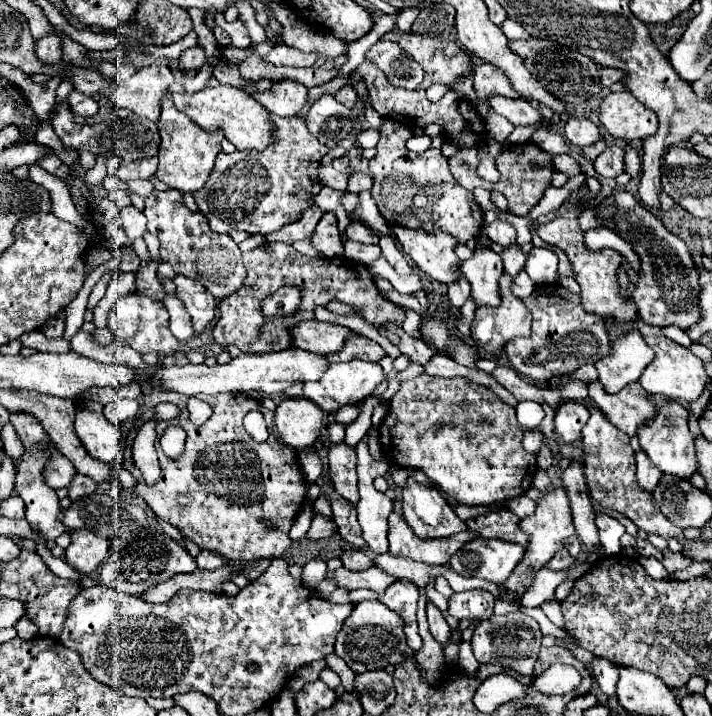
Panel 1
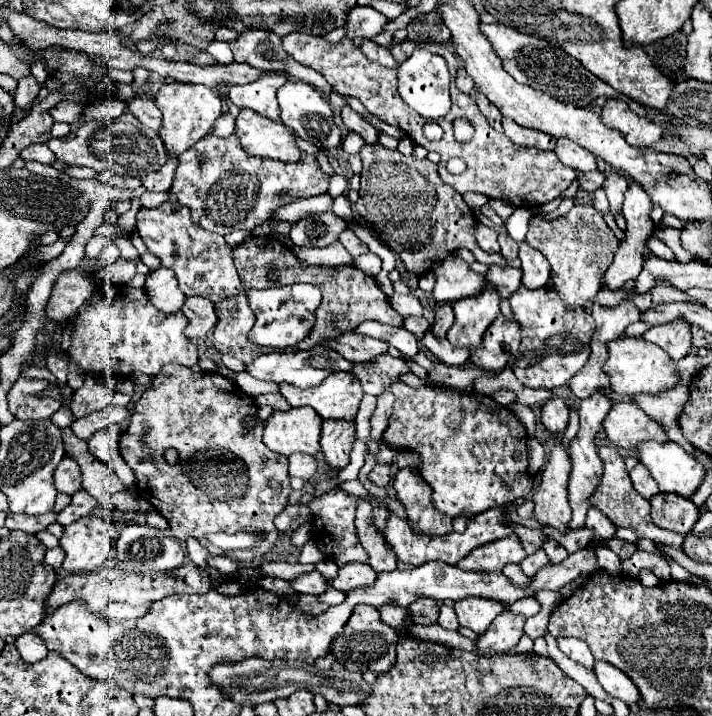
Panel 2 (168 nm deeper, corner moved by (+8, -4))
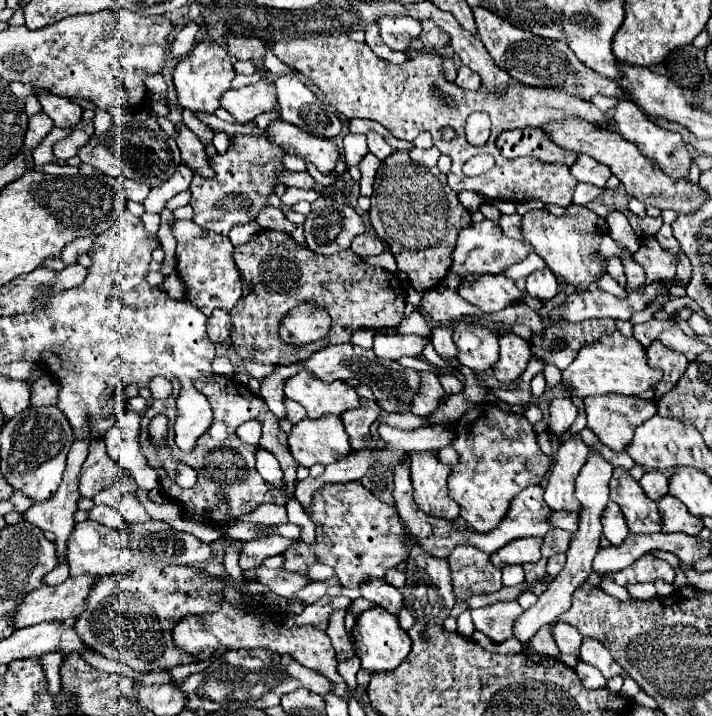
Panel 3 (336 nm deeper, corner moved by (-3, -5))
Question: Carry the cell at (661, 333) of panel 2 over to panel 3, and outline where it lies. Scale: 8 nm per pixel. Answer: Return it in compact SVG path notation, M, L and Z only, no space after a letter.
M653 341L647 349L647 359L651 359L651 365L653 367L659 367L663 371L663 379L653 387L657 391L657 397L655 399L661 399L665 393L669 393L679 377L685 373L689 361L685 357L685 353L677 353L669 347L665 347L661 341Z

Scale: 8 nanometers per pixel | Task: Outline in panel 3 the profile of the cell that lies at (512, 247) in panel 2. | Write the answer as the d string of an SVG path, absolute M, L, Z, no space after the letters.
M515 213L515 215L501 215L499 219L499 227L503 229L503 233L511 239L523 239L521 235L521 217Z

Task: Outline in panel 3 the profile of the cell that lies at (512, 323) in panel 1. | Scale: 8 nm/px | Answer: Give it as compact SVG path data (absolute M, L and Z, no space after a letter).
M503 331L499 335L499 347L501 347L501 357L493 365L493 375L501 383L511 383L525 371L527 361L531 359L529 341L521 339L511 331Z

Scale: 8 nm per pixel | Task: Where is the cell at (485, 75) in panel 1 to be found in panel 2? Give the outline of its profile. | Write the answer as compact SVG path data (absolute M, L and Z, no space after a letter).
M458 68L458 74L456 74L456 88L464 94L468 94L472 88L474 88L474 82L472 78L468 76L468 72L464 68Z

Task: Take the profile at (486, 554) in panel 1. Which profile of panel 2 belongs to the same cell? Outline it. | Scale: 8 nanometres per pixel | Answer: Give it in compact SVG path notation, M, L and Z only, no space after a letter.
M516 536L500 538L490 544L484 544L468 554L468 558L460 560L456 566L462 570L476 570L476 572L500 572L510 562L520 562L526 558L524 548Z

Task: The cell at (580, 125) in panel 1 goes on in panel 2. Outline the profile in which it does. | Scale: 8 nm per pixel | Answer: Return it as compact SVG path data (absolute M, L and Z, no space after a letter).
M560 138L556 142L556 150L554 152L560 158L560 162L564 166L572 168L572 170L578 170L582 174L596 170L596 158L588 150L580 148L576 142L570 142L566 138Z

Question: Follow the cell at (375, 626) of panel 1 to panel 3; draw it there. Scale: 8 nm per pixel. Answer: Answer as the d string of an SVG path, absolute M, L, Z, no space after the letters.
M383 607L367 609L363 615L357 617L355 627L351 631L355 655L361 659L361 667L367 671L391 671L399 667L399 663L409 655L411 651L411 639L409 635L399 627L397 617L385 611Z

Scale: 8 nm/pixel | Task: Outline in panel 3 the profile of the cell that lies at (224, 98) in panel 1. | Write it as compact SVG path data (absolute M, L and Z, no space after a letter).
M275 119L267 125L265 137L271 143L279 145L285 151L285 155L301 157L307 163L313 163L325 175L333 171L335 161L339 157L339 149L337 149L335 141L319 139L317 135L311 135L281 119Z

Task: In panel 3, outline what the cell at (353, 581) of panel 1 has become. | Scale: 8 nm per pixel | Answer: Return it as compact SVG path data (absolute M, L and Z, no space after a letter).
M255 567L249 571L243 571L243 575L251 581L251 579L259 579L261 583L265 583L275 595L281 597L291 597L293 593L301 591L305 585L309 585L309 577L301 575L301 573L289 573L285 569L267 569L267 567Z

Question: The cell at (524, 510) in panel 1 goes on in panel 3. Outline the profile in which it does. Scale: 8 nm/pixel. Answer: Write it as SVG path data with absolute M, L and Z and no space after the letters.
M557 511L557 513L551 513L549 515L549 521L551 525L555 527L561 527L561 529L567 529L567 531L575 531L577 527L577 513L567 513L567 511Z

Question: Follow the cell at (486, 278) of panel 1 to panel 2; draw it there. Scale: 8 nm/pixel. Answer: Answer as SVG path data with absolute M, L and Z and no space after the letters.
M486 282L482 294L478 294L476 298L464 298L462 302L456 302L452 306L456 320L446 332L448 342L466 350L480 346L484 330L488 330L488 326L500 314L498 302L498 294L490 282Z

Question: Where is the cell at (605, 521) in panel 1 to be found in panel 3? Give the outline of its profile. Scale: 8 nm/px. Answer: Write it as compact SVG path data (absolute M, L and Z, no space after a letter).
M607 503L605 511L603 511L603 535L609 539L611 545L619 545L629 533L629 527L623 519L623 513L619 511L619 507L615 507L615 503Z

